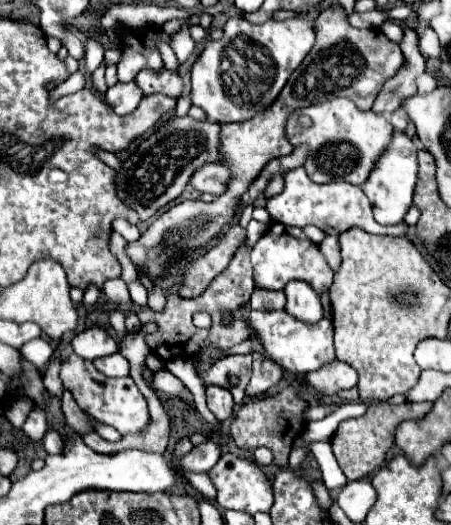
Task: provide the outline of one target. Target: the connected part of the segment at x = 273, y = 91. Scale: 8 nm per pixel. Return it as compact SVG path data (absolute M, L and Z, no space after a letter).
M230 18L224 36L220 40L208 38L192 66L192 106L202 108L208 120L220 124L246 122L264 112L314 46L314 22L316 18L270 18L264 24L254 24L246 18Z

